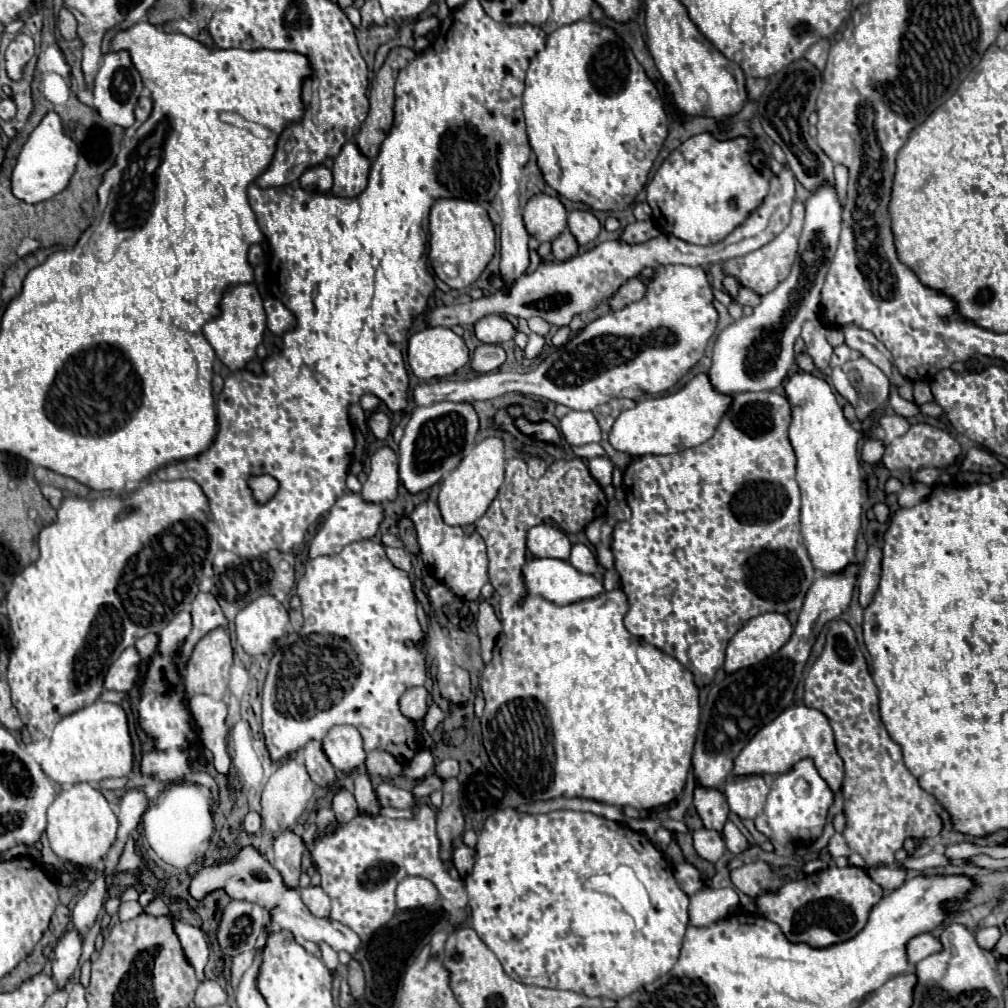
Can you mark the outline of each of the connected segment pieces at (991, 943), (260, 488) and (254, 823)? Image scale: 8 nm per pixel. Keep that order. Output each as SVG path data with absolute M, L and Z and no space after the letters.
M982 927L976 931L976 943L980 945L980 949L984 951L992 951L1000 939L1000 929L998 927Z
M250 475L248 487L256 499L256 503L268 503L272 495L278 491L278 481L272 479L272 475Z
M250 811L250 813L244 817L244 831L246 831L246 833L256 835L256 833L260 831L260 825L262 825L262 819L260 819L258 813L252 813L252 811Z

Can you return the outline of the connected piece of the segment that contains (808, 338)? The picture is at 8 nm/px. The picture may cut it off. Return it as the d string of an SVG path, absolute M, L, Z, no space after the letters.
M818 319L804 323L800 337L806 343L806 353L814 359L816 369L824 375L830 375L832 373L832 369L830 369L832 345L826 341L826 329L822 327L822 323Z

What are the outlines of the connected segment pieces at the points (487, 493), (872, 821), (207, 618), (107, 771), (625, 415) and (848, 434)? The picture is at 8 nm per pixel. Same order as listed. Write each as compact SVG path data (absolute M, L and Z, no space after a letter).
M488 437L480 441L462 461L460 465L440 483L438 505L442 511L442 519L446 525L470 525L480 519L490 503L494 501L500 485L504 481L504 443L500 437Z
M832 621L824 651L806 677L804 705L822 711L830 721L836 751L844 761L844 839L870 867L894 865L894 853L902 849L906 839L926 839L942 831L942 807L906 769L900 745L890 739L880 719L878 701L878 689L852 627L844 621Z
M198 593L196 599L192 601L192 633L184 641L184 651L182 659L188 659L192 647L212 629L216 627L226 627L228 621L216 603L216 597L212 593Z
M96 701L90 707L64 717L44 741L32 743L26 749L36 757L44 773L60 785L102 781L106 777L126 777L134 765L128 717L120 705L104 701Z
M700 373L676 393L654 399L652 397L642 399L634 409L622 411L608 435L608 441L616 451L624 451L630 457L680 453L684 449L708 441L714 435L714 429L718 427L728 407L730 407L730 397L714 391L708 375Z
M810 373L790 375L784 389L792 405L790 443L796 453L796 483L800 489L800 535L810 553L812 569L824 573L855 569L855 574L858 574L860 567L854 561L856 537L867 486L858 459L860 435L848 423L856 419L854 407L848 403L842 413L832 387Z

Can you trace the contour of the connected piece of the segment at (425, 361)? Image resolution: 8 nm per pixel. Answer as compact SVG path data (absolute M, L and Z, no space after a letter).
M432 327L408 339L408 363L418 379L444 379L470 361L464 339L448 327Z

